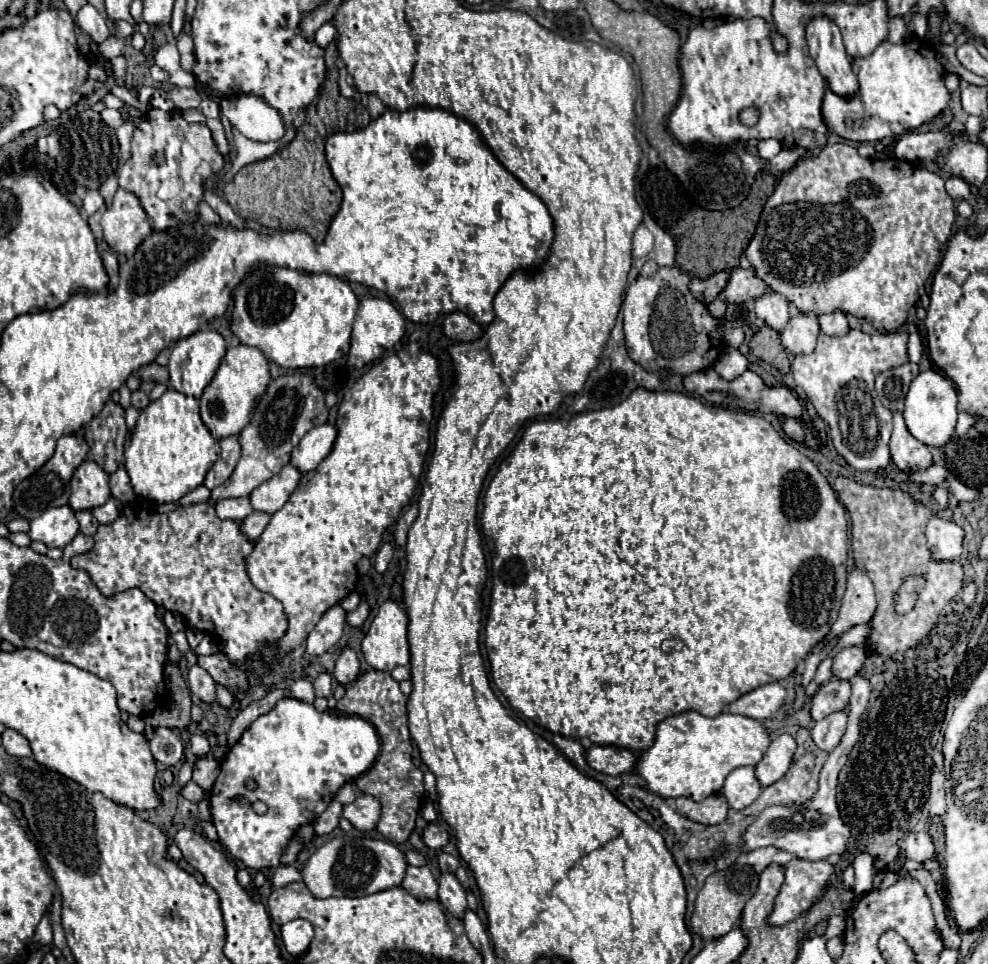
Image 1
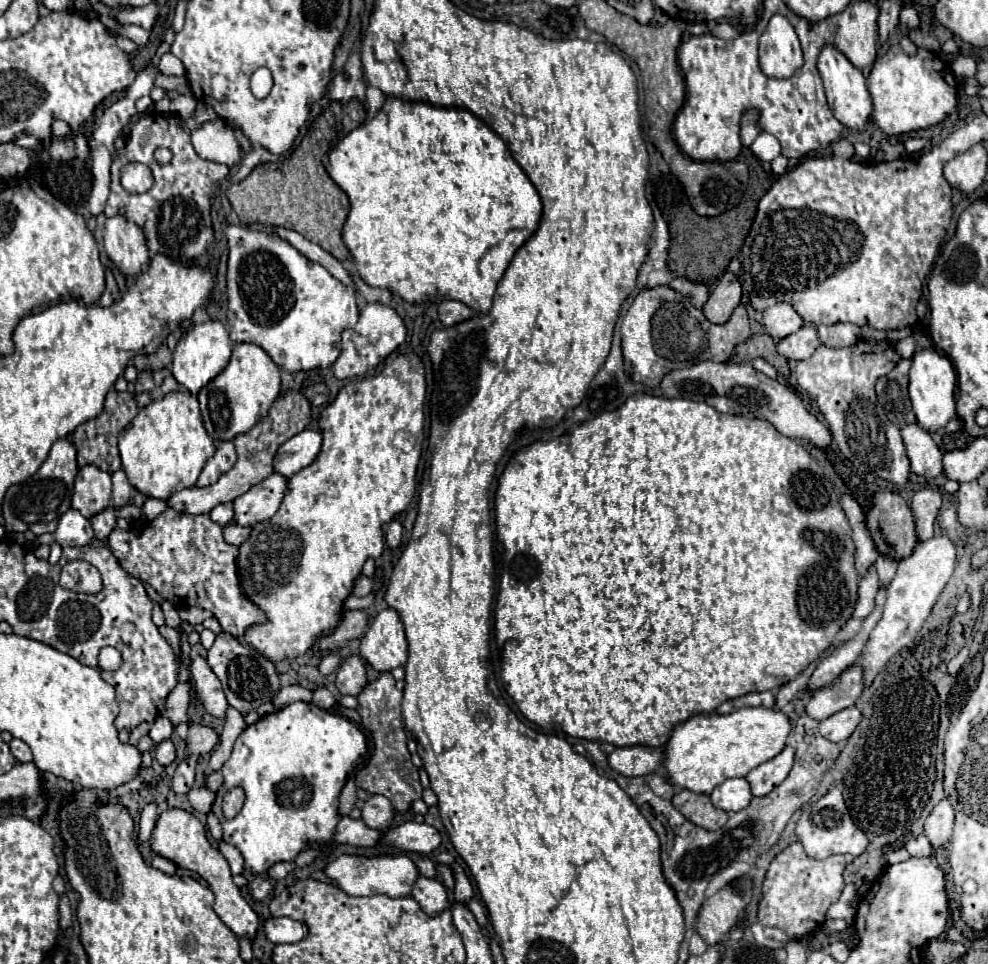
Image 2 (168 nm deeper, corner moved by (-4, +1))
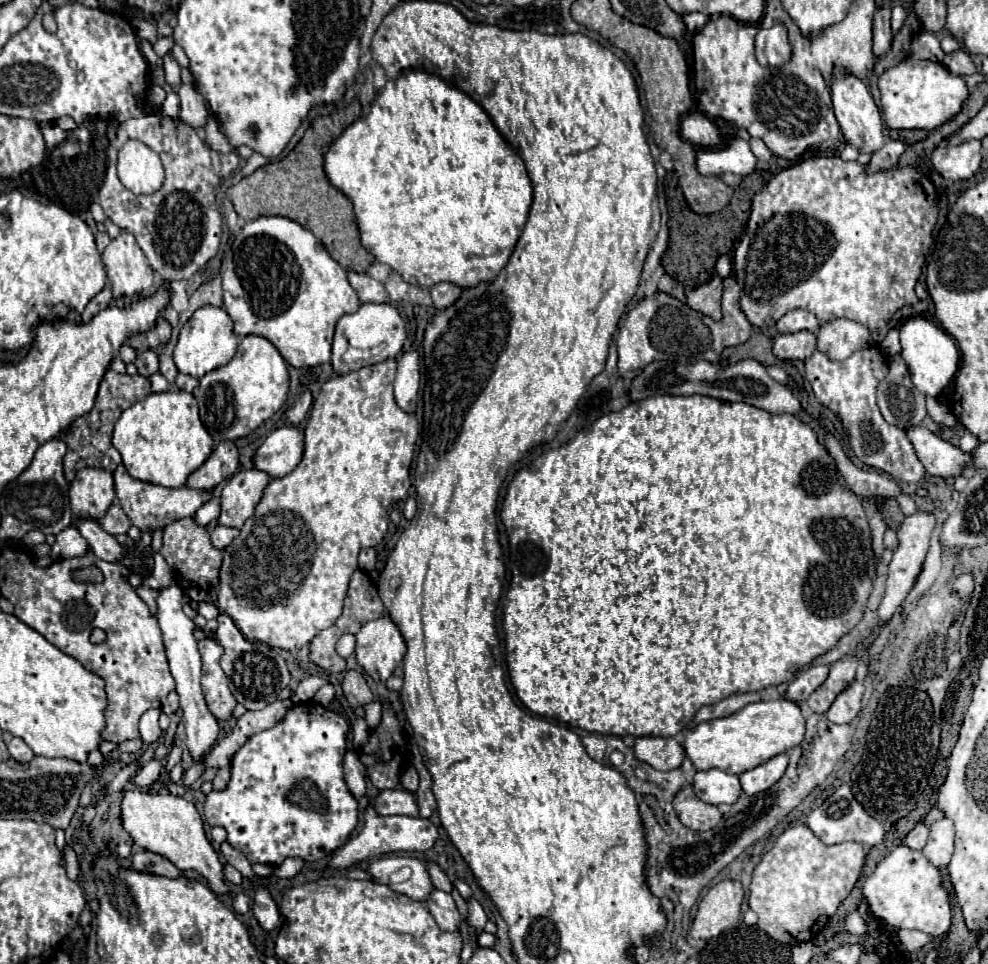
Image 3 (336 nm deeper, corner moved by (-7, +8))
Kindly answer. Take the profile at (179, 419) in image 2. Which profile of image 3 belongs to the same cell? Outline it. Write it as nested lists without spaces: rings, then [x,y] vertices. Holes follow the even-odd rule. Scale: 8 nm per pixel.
[[[173,390],[149,394],[127,408],[115,424],[113,446],[121,452],[123,464],[133,478],[167,488],[181,488],[189,474],[213,452],[213,438],[199,418],[199,404],[193,394]]]

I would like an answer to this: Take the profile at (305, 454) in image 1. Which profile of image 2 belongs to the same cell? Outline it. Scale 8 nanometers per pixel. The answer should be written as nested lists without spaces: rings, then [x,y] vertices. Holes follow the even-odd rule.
[[[306,429],[296,433],[292,439],[288,439],[278,447],[274,459],[274,471],[284,477],[292,477],[294,473],[298,473],[316,459],[316,455],[320,453],[320,443],[322,437],[318,431]]]

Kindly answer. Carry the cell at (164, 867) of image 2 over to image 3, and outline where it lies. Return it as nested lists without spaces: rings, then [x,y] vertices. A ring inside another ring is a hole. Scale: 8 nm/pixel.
[[[141,850],[141,852],[133,854],[131,866],[133,866],[135,870],[151,872],[151,874],[167,876],[167,878],[179,878],[179,876],[181,876],[181,870],[177,870],[177,868],[173,866],[173,862],[169,862],[167,858],[155,854],[155,852],[149,852],[149,850]]]

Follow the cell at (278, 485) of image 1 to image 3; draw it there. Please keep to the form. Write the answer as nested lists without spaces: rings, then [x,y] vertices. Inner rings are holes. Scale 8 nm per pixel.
[[[241,470],[229,478],[221,492],[221,516],[219,524],[241,528],[263,498],[265,486],[271,476],[261,470]]]

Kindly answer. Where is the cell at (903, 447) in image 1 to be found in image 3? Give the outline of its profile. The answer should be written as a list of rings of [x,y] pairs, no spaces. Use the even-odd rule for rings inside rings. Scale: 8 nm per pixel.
[[[913,426],[907,430],[907,436],[917,452],[917,458],[931,476],[957,476],[965,466],[969,466],[971,456],[935,436],[923,426]]]

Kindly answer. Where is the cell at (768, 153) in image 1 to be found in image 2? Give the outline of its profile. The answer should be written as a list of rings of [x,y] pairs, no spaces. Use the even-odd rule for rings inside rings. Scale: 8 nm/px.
[[[760,133],[756,137],[756,141],[750,145],[750,151],[762,159],[762,161],[772,161],[780,155],[780,143],[774,135],[768,135],[768,133]]]

